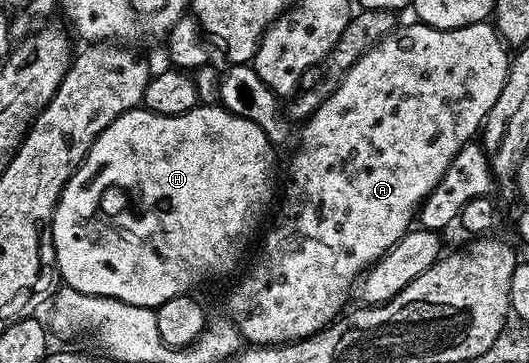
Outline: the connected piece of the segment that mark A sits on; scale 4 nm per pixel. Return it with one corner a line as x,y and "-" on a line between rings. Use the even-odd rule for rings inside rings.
478,21
472,25
466,25
460,29
438,29
432,25
424,25
422,23
414,23
415,25
407,25
396,28
394,31
387,34
386,37
382,37
381,40
376,43
369,51
365,51
365,55
361,55
361,59
357,59
357,63
353,63
353,67
349,67
349,71
339,81
338,85
334,86
324,96
323,102
321,102
314,111
311,112
311,116
306,118
302,122
303,125
300,129
297,129
297,137
299,133
299,146
295,149
295,154
291,157
291,162
287,165
287,186
283,189
283,198
279,201
279,210
275,213
275,218
271,221
271,226
267,229
267,234
263,237
263,242
259,245
259,254
255,257
255,262
251,265
251,270
232,287
227,293
227,309
225,309
226,316
231,317
233,323
240,329
240,333
243,336
244,342
250,343
252,346
258,347
261,345
286,345
288,341
299,341
303,337
312,337
313,334
318,333
320,329
330,325
332,321
336,320
336,317
340,314
339,308
343,305
343,300
347,297
347,292
352,292
353,286
362,278
363,274
371,268
375,262
381,260
398,241
407,234
408,229
412,228
413,222
416,220
417,214
423,204
426,201
427,196
435,189
435,185
441,181
445,175
445,171
453,163
453,159
461,151
463,145
468,144
472,140
471,137
480,132
483,127
483,120
489,115
489,111
493,107
493,103
497,103
497,95
501,95
501,87
505,87
505,79
507,78
507,67
509,64
509,49
505,44
502,37
499,35
498,29
494,24
487,21

